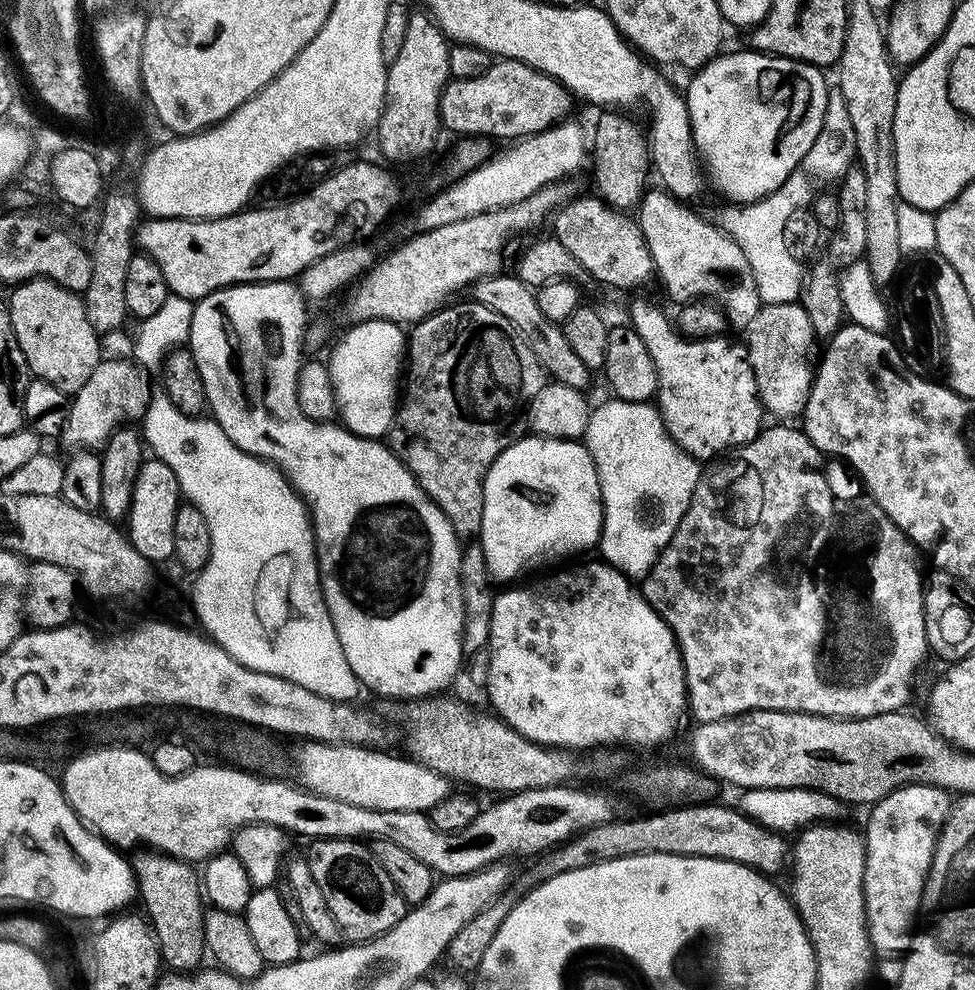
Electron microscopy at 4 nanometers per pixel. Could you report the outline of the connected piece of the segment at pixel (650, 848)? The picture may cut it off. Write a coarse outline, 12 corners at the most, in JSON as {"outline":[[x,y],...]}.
{"outline":[[684,802],[544,852],[448,943],[475,973],[523,893],[602,860],[674,854],[785,867],[785,837],[735,807]]}

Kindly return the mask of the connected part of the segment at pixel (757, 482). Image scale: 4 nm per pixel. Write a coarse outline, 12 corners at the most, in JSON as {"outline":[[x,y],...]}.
{"outline":[[776,422],[642,591],[687,711],[898,712],[921,553]]}

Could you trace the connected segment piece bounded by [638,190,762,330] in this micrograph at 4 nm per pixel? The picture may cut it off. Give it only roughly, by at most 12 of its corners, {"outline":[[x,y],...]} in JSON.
{"outline":[[667,190],[638,223],[679,306],[711,300],[734,329],[762,307],[742,246]]}

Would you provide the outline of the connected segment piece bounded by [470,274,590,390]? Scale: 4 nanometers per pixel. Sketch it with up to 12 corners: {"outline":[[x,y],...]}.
{"outline":[[515,274],[487,276],[471,299],[502,314],[555,383],[587,389],[590,370],[563,327]]}

